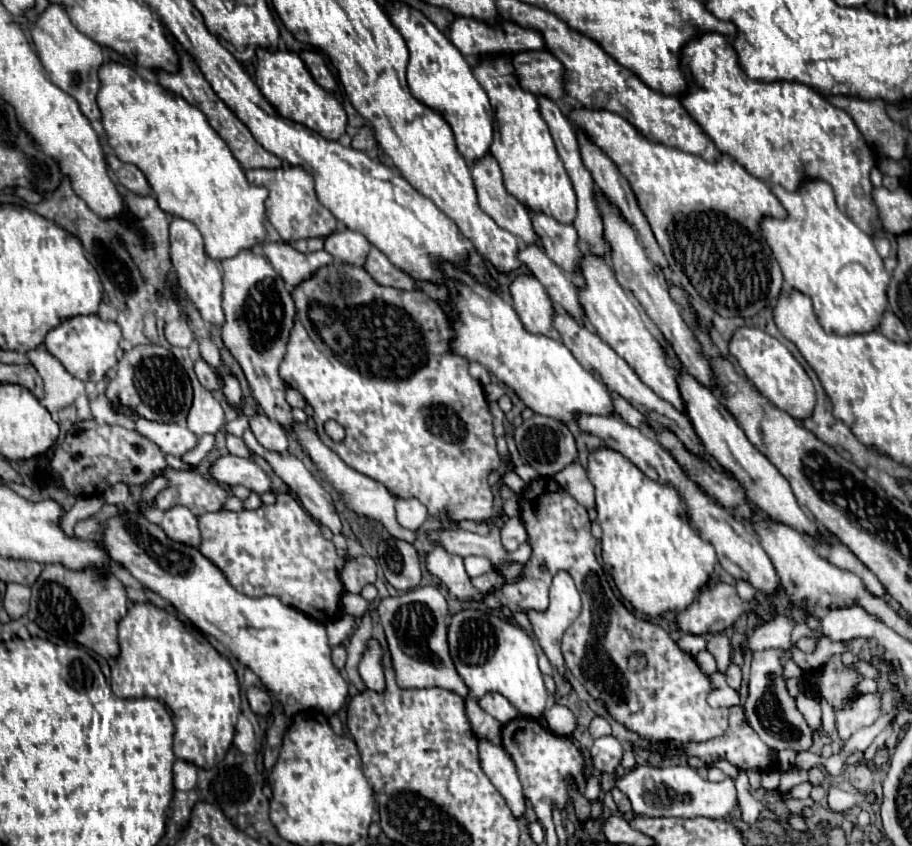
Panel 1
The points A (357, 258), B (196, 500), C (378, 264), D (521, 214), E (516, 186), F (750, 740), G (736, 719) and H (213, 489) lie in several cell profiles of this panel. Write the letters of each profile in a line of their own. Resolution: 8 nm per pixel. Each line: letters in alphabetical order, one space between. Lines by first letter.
A
B H
C
D
E
F G

